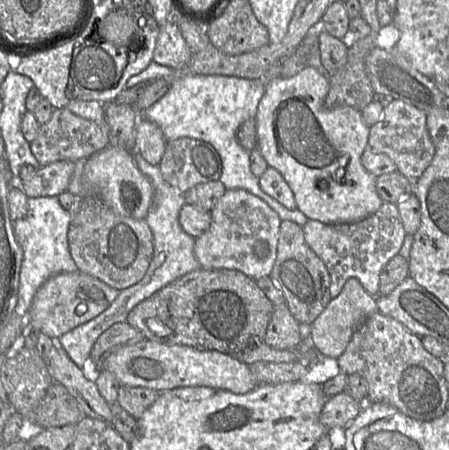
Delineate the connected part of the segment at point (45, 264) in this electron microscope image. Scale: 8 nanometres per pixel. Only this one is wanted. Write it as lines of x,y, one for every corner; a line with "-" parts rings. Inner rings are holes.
56,196
28,197
27,205
28,211
25,217
14,222
14,231
23,249
18,301
14,312
26,316
36,292
49,278
60,273
79,270
68,244
72,212
65,210

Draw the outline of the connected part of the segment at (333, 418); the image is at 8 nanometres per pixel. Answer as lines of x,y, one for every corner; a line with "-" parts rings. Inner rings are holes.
345,391
327,399
320,414
321,423
329,430
345,428
359,414
362,405

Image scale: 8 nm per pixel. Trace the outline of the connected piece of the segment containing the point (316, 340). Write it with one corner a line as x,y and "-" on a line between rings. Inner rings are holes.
349,278
340,294
331,299
324,311
310,325
309,342
320,354
338,359
345,351
354,332
377,311
376,297
370,295
357,278

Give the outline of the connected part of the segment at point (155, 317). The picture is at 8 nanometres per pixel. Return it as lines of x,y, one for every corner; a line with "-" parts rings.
200,267
167,284
137,304
129,312
127,322
141,331
148,340
237,355
251,352
265,343
265,335
274,307
275,305
258,287
256,281
243,272

